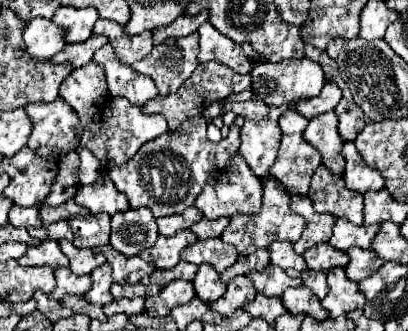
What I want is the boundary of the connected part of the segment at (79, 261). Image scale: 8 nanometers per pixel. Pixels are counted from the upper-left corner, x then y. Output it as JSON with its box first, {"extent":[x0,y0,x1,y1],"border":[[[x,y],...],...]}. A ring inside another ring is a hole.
{"extent":[59,240,105,276],"border":[[[61,240],[59,246],[65,252],[65,256],[69,258],[71,272],[77,274],[77,276],[87,276],[87,274],[91,274],[95,268],[99,268],[105,262],[103,256],[97,256],[95,252],[89,252],[89,250],[79,250],[67,240]]]}

